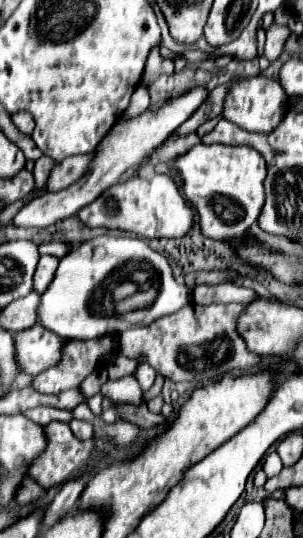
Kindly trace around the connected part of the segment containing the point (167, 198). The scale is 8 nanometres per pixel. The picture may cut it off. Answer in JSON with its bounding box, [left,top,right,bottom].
[78,174,194,240]

